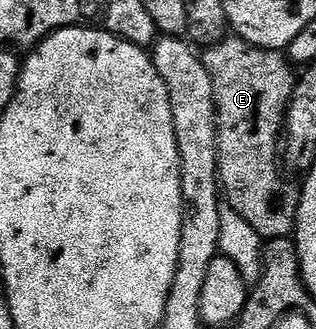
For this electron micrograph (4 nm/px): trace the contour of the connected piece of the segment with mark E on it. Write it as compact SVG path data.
M236 34L226 35L225 39L217 44L208 45L204 49L203 59L207 66L207 74L211 74L211 86L213 87L213 97L215 98L215 114L217 115L217 174L220 191L223 193L224 199L225 196L229 199L226 200L228 207L234 208L251 226L255 226L257 233L265 240L274 240L280 236L289 236L295 228L295 216L290 209L288 212L283 205L277 204L277 195L281 192L282 172L282 169L279 167L279 137L283 132L283 113L293 93L295 83L294 65L284 51L275 48L254 48L252 44L248 44L246 40L241 39Z

